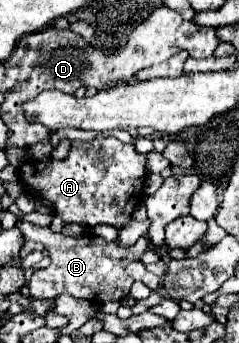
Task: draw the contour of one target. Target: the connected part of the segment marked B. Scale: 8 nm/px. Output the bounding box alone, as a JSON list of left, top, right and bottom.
[18,218,150,304]

